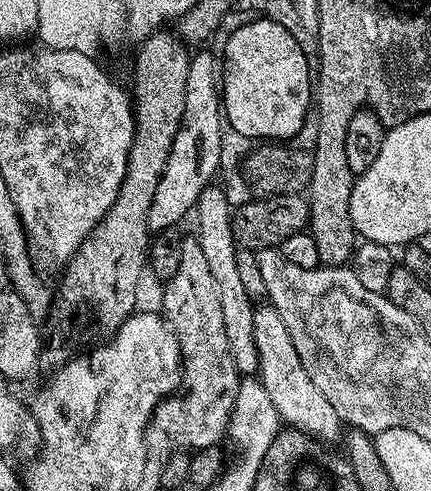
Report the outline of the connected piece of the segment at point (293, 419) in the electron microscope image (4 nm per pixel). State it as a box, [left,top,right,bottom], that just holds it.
[253,305,345,445]

